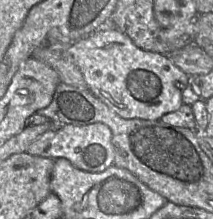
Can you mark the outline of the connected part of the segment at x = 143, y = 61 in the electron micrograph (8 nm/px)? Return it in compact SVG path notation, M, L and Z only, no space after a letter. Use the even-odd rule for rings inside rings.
M116 28L96 30L72 42L69 53L81 71L87 88L122 118L159 120L164 114L176 111L183 105L182 91L190 84L191 77L175 66L167 55L140 49Z

